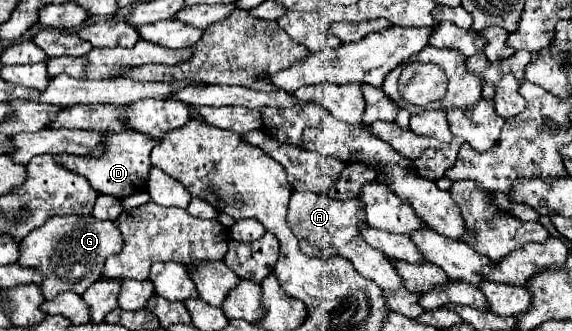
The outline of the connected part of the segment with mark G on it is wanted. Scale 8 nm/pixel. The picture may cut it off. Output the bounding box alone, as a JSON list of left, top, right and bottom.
[19,215,123,299]

